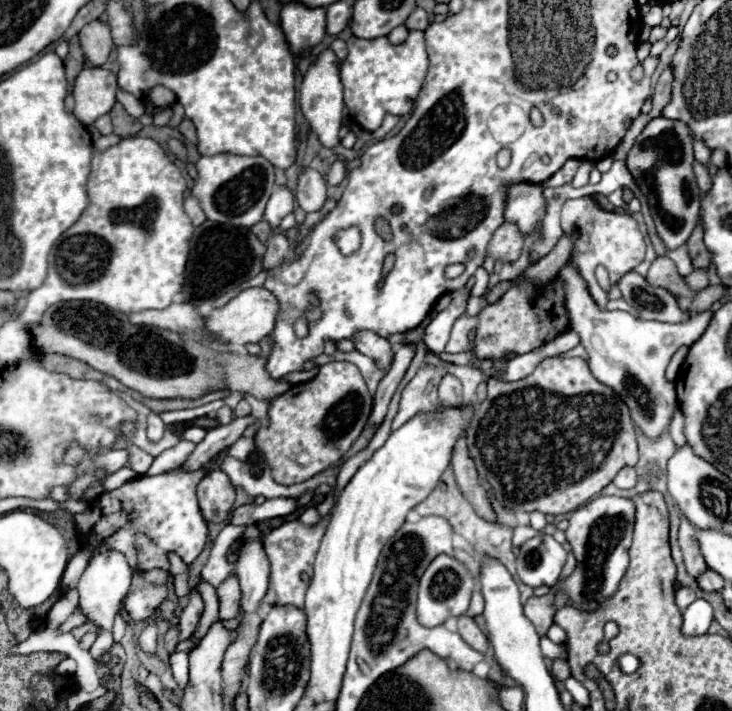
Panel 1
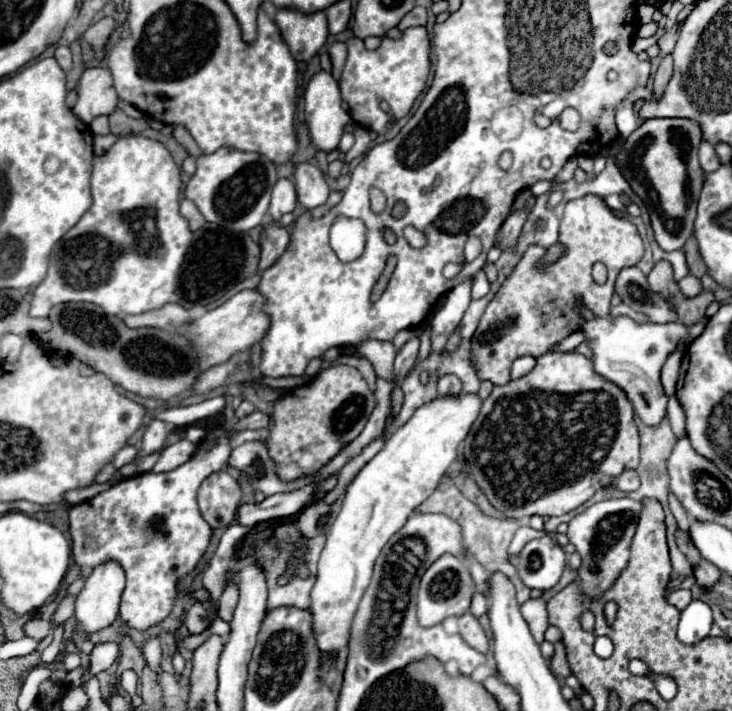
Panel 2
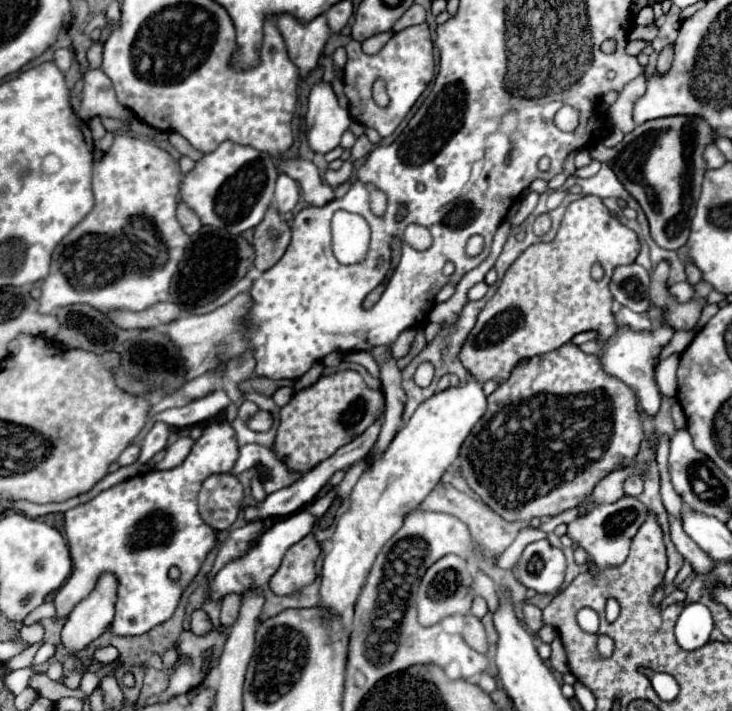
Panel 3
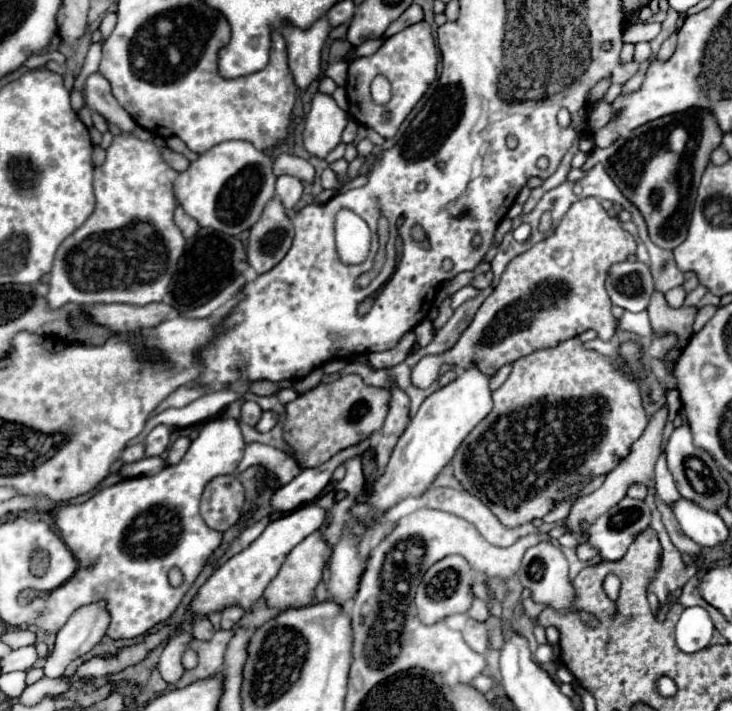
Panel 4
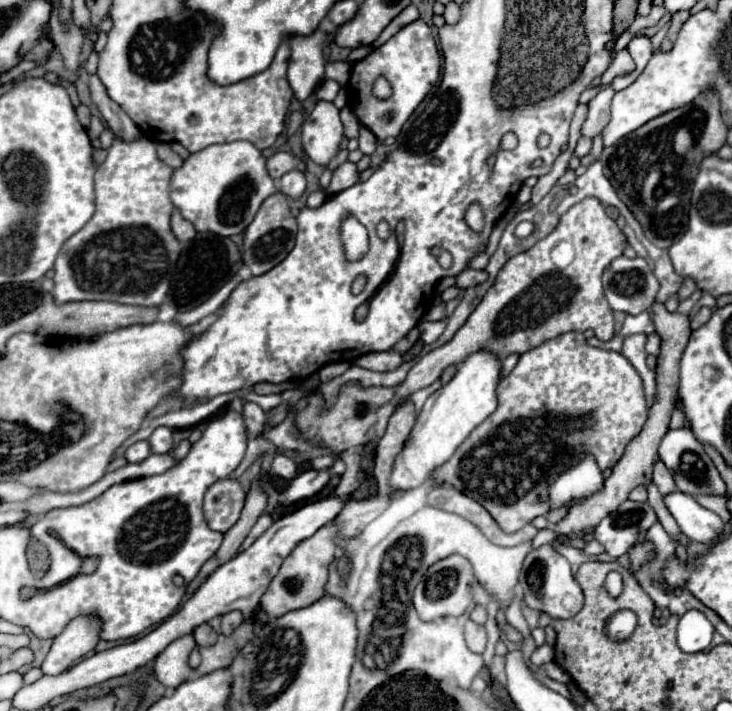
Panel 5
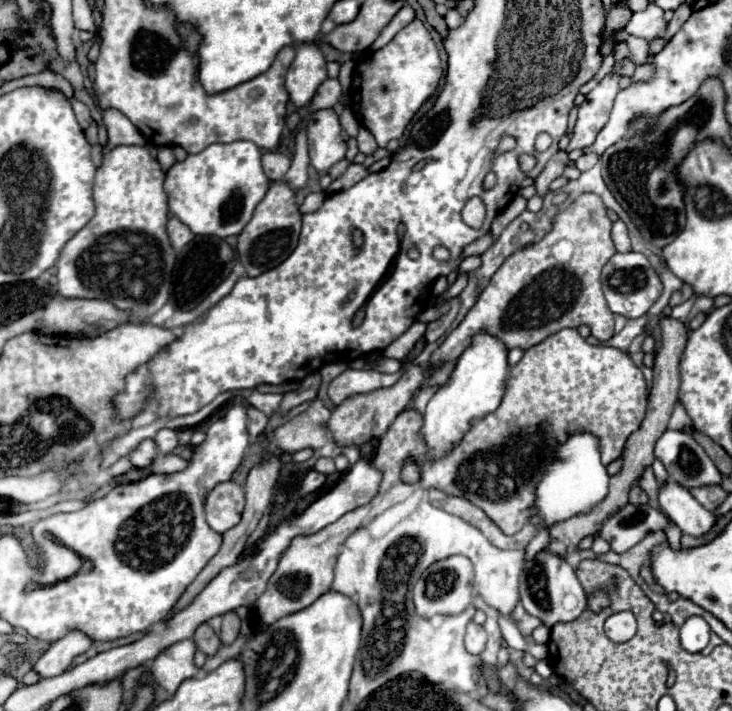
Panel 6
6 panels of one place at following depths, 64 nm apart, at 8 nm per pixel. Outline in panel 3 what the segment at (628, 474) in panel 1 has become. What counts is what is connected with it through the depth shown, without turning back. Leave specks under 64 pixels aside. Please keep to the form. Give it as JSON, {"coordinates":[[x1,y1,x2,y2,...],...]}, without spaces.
{"coordinates":[[632,474,624,480,624,492,628,496,638,496,642,492,642,478,638,474]]}

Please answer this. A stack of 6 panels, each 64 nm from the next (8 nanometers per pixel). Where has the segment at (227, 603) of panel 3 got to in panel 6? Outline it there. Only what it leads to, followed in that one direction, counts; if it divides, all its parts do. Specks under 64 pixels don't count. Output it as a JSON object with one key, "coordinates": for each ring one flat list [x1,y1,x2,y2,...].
{"coordinates":[[228,612,222,616,222,630,220,630,220,640,222,644,232,644,240,632,240,618,236,612]]}

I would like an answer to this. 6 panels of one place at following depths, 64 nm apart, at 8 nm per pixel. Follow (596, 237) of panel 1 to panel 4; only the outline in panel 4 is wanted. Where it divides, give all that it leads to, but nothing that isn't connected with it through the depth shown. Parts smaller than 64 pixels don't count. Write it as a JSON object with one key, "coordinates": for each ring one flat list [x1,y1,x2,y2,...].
{"coordinates":[[582,198,574,202,552,236,534,244,530,250,516,256,508,264,508,268,504,270,500,278,500,284,484,300,472,324,460,336,456,346,448,350,444,356,426,356,414,366,412,384,418,388,428,388,438,378,438,370,444,362,456,364,460,368,470,368,474,364,486,376,494,376,504,364,512,364,518,358,528,356,536,350,558,346,560,342,570,340,586,330,596,330,600,340,610,340,616,330,616,318,610,312,612,302,608,298,604,282,606,282,610,266,616,262,624,262,634,252,636,252,636,242,632,234,620,226,618,218,608,216,600,200]]}

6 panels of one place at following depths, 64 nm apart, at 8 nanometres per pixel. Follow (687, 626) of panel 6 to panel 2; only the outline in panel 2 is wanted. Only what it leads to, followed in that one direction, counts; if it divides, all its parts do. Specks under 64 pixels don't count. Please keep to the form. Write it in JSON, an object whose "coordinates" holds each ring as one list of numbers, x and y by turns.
{"coordinates":[[694,600,680,614,678,640,684,644,696,644,710,634,710,626,712,626,710,606,702,600]]}

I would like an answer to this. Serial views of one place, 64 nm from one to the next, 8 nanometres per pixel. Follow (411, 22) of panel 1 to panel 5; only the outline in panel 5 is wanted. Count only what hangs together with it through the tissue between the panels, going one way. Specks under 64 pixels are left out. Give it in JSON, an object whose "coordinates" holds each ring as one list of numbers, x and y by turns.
{"coordinates":[[410,4,406,10,402,10,386,28,384,28,384,32,378,36,378,40,372,44,374,48,380,48,386,40,390,40,400,28,404,28,404,26,408,26,410,22,414,22,414,20,418,20,420,18,420,12,418,12,418,8,414,6,414,4]]}

